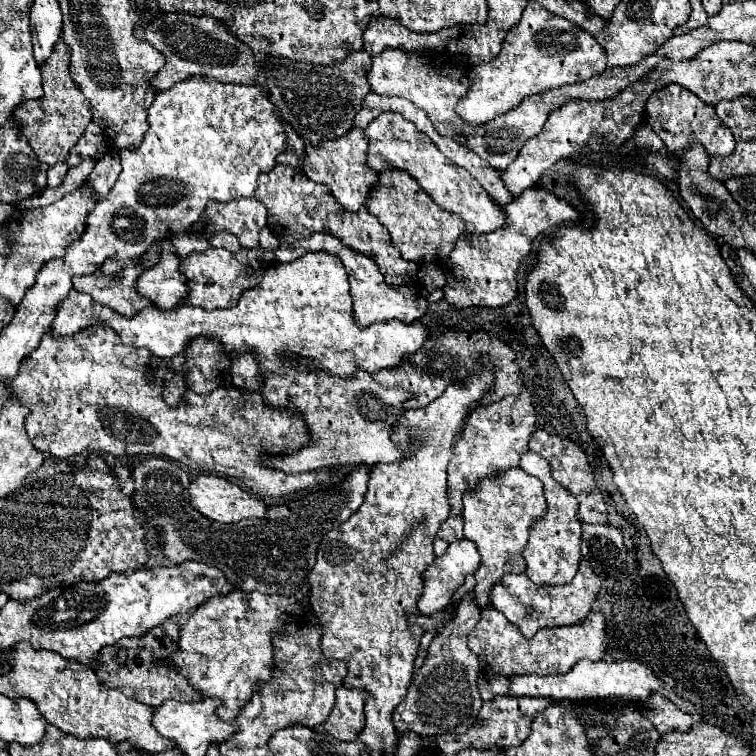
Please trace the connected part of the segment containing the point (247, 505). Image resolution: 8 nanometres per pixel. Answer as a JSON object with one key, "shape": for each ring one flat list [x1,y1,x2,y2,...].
{"shape":[[198,475,192,479,188,493,194,509,220,523,238,523,250,517,266,517,268,511,262,499,252,497,240,485,218,475]]}

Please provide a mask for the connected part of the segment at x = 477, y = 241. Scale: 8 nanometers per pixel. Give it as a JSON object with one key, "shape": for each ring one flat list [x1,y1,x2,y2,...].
{"shape":[[528,189,514,201,502,205,506,211,506,227,502,231,492,231,490,235,460,235,450,259,448,273,454,281,446,281,444,299,454,307,470,307,470,305,486,305,486,307,502,307,516,297,518,283,516,271,520,261,532,251,532,241,544,233,546,229,578,219,574,207,570,207,564,199,558,199,552,193,542,189]]}

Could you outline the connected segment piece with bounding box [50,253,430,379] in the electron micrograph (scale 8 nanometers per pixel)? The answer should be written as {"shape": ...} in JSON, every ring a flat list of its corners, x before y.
{"shape":[[310,253,302,259,268,267,262,283,246,289,234,309,206,311,200,307,180,305,160,311,158,307,146,307,134,317,124,317,114,309,96,303,88,293,72,289,70,297,58,307,58,315,50,331,54,335,74,335,80,329,98,323,118,331,124,345,146,347,162,359,180,355,190,339,204,335,222,341,230,358,242,351,256,353,258,363,266,371,274,371,276,359,284,353,292,353,344,379,354,379,358,369,366,373,392,369,406,355,416,353,430,337,430,329,420,321,410,325,390,321,358,327,354,323,348,275,344,265,330,253]]}

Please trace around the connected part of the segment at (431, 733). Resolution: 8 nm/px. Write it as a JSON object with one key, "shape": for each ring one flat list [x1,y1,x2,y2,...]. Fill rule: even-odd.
{"shape":[[474,591,466,593,456,607,456,617,432,639,428,657,420,671,414,675,404,703,392,715,398,735,414,731,420,737,436,737,438,733,466,733,482,709,476,677,480,671,478,657,468,649,466,639,474,625,480,621,480,607,474,603]]}

